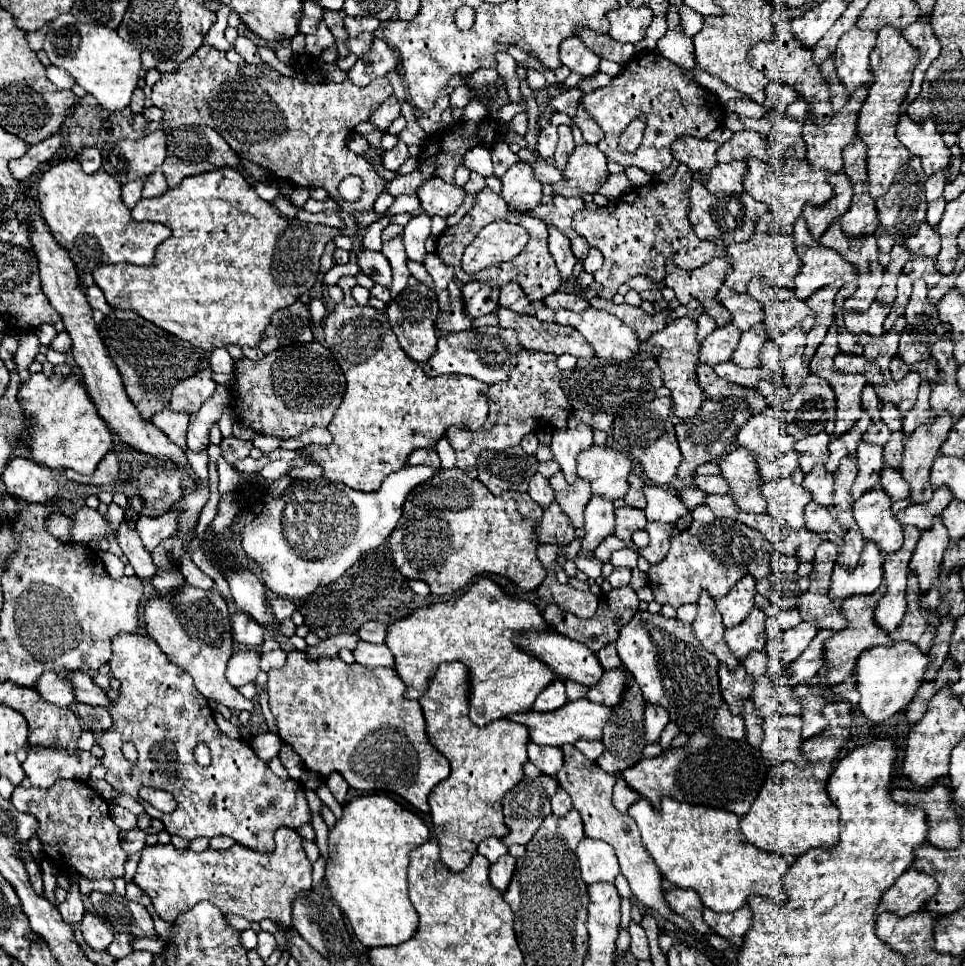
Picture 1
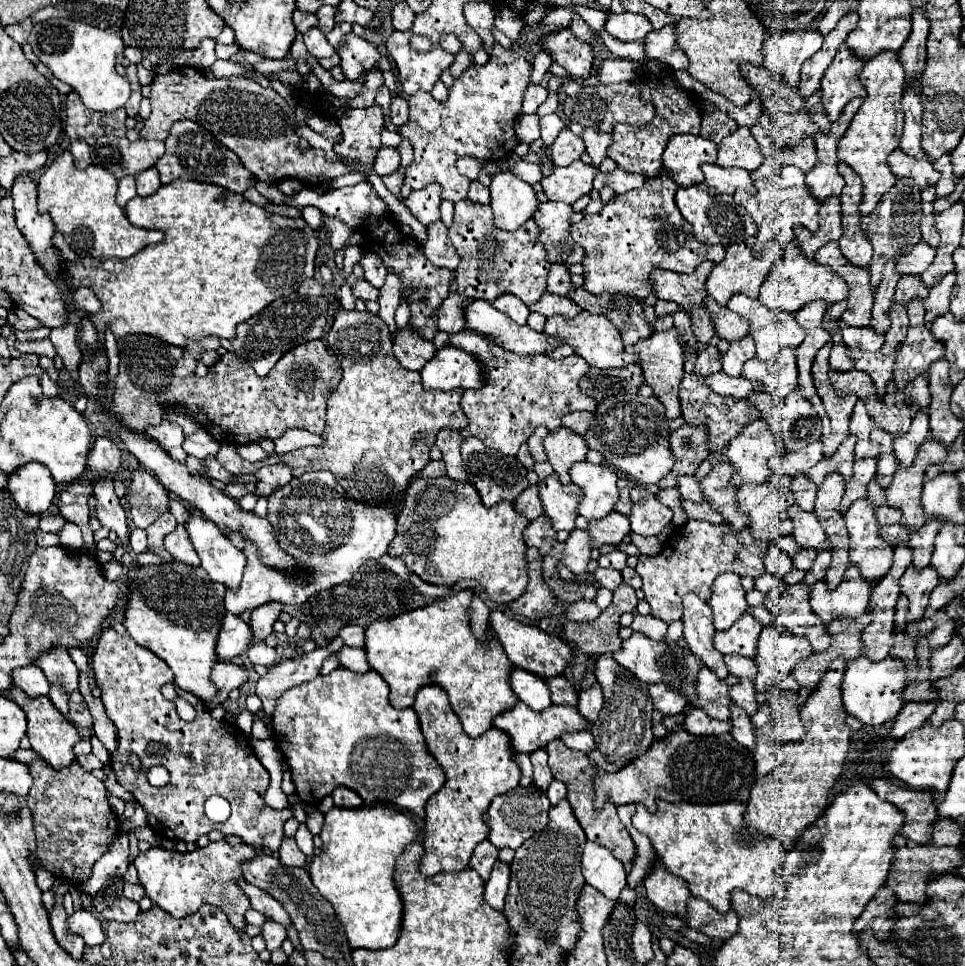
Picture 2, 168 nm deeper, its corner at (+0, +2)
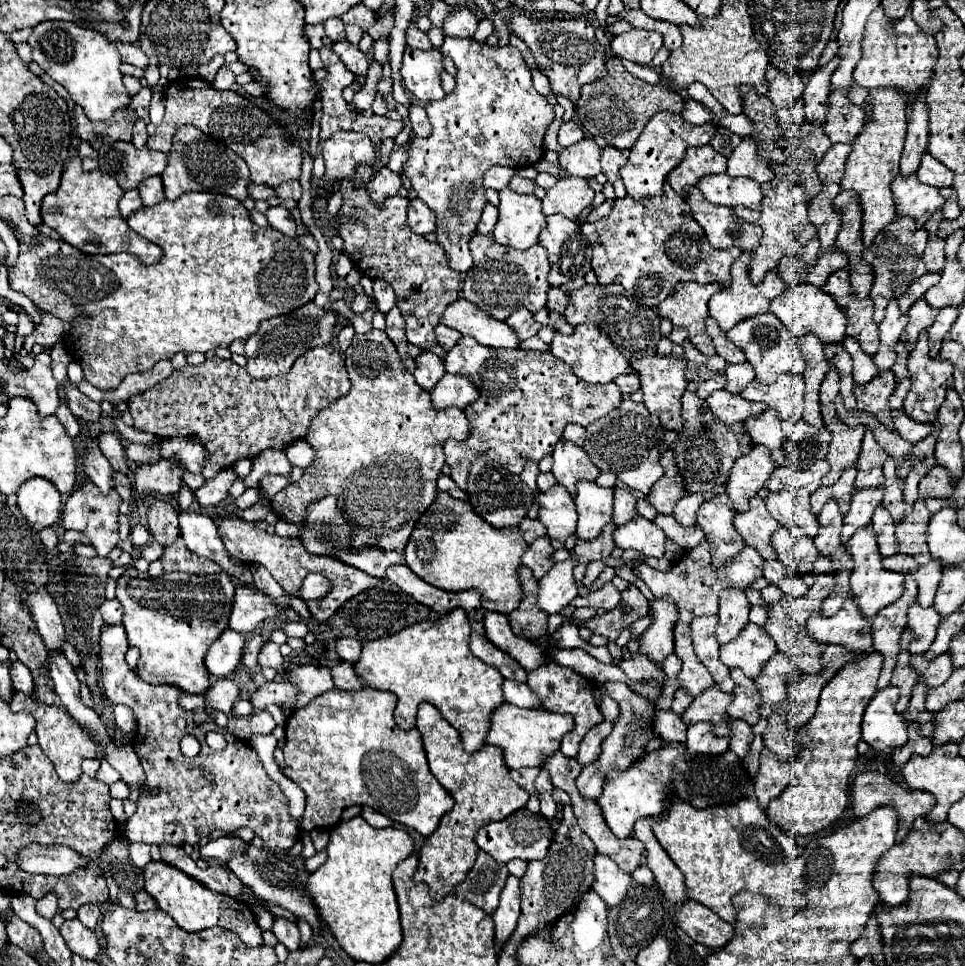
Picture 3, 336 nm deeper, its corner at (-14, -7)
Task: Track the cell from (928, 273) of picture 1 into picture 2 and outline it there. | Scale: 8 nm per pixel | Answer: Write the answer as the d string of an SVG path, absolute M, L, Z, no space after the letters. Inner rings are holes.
M903 275L895 287L895 303L907 303L913 297L927 297L929 287L921 283L919 275Z

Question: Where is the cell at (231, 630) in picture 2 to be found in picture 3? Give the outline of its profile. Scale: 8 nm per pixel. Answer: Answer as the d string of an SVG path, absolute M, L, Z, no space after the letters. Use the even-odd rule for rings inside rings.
M227 628L223 636L219 636L207 650L205 656L207 672L217 678L227 678L241 662L243 646L245 646L245 638L239 632Z

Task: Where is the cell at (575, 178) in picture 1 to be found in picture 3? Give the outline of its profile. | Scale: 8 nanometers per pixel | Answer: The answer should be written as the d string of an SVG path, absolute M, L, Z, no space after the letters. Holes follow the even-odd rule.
M567 176L559 178L553 188L547 190L545 198L541 198L543 214L563 214L569 220L577 220L583 208L593 202L595 192L589 188L585 178Z

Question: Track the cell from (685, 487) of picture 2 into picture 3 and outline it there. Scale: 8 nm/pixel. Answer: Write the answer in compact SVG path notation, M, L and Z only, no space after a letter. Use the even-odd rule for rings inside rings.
M687 494L683 496L673 510L673 518L679 520L681 526L691 526L697 514L697 508L703 504L703 496L701 494Z

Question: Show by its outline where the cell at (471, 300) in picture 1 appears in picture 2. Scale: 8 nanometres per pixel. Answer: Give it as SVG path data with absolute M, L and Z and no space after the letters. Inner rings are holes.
M451 293L441 309L439 309L439 331L447 331L447 333L459 333L465 327L465 315L461 315L461 307L465 307L465 303L469 303L469 297L459 295L459 293Z

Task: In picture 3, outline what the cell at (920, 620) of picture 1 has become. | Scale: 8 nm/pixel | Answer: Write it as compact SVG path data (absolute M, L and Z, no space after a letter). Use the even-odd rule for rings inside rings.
M909 652L899 654L897 666L895 666L893 678L891 678L891 684L895 684L895 686L901 690L899 700L897 700L897 704L895 704L895 710L897 710L899 714L907 708L907 704L909 704L909 700L911 700L911 690L913 690L913 686L919 682L919 676L909 668L909 658L911 658Z

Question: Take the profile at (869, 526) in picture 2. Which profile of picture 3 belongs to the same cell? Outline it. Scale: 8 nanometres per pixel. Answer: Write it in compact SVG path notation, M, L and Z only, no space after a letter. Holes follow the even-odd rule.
M871 526L867 528L859 528L859 532L855 532L855 536L847 542L849 544L849 554L853 558L853 570L851 570L851 594L855 596L855 600L859 600L859 610L863 612L865 618L873 618L881 608L889 606L891 602L895 602L901 594L903 594L903 580L905 576L899 572L887 572L881 566L881 556L879 556L879 546L875 542L875 534L871 530Z

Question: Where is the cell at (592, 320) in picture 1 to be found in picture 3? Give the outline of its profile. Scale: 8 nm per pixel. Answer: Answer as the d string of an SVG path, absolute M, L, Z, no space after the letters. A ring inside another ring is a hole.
M579 324L579 326L575 326L573 334L569 334L569 336L563 336L557 332L551 342L551 354L555 354L559 360L567 362L573 368L573 372L589 384L605 384L621 374L633 372L627 358L611 344L607 334L599 332L599 328L595 324Z

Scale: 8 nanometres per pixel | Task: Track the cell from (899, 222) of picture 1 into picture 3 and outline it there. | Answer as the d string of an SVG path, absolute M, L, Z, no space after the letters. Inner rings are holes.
M909 218L895 220L873 240L873 244L867 248L867 252L863 252L863 258L871 264L873 276L875 276L871 294L869 294L869 298L875 304L875 314L873 314L875 324L881 324L887 304L891 300L899 298L919 276L925 274L925 264L921 260L921 254L927 244L927 232L913 230L913 228L915 228L915 224Z

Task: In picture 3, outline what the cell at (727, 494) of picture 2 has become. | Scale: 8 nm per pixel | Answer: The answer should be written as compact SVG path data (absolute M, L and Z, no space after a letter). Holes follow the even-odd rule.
M725 494L703 502L697 510L695 526L705 532L705 540L711 544L711 566L717 568L725 560L733 558L745 544L733 528L735 510Z

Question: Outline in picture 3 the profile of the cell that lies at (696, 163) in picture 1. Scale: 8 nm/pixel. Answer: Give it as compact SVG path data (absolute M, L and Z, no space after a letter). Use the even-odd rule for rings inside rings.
M709 144L699 148L687 148L683 162L675 170L671 170L671 174L667 174L667 182L679 196L685 196L685 188L697 184L701 176L721 174L725 170L727 158L715 152Z

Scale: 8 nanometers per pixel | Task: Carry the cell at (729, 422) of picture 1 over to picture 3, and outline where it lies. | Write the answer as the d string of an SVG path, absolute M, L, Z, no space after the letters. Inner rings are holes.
M671 450L663 452L659 462L663 464L665 474L661 476L659 482L655 482L655 488L651 488L651 492L645 496L645 500L657 510L657 514L671 514L675 502L681 496L685 496L683 478L679 476L679 470L675 466Z

